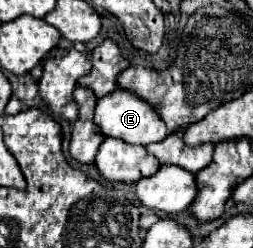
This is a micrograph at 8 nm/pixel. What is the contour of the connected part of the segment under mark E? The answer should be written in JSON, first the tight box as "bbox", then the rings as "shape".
{"bbox":[94,88,168,146],"shape":[[[116,88],[114,92],[102,96],[94,110],[94,124],[100,128],[104,136],[112,136],[118,140],[124,140],[132,146],[148,146],[152,142],[160,142],[168,136],[168,130],[164,122],[156,116],[156,112],[136,94],[130,94],[128,90]]]}

